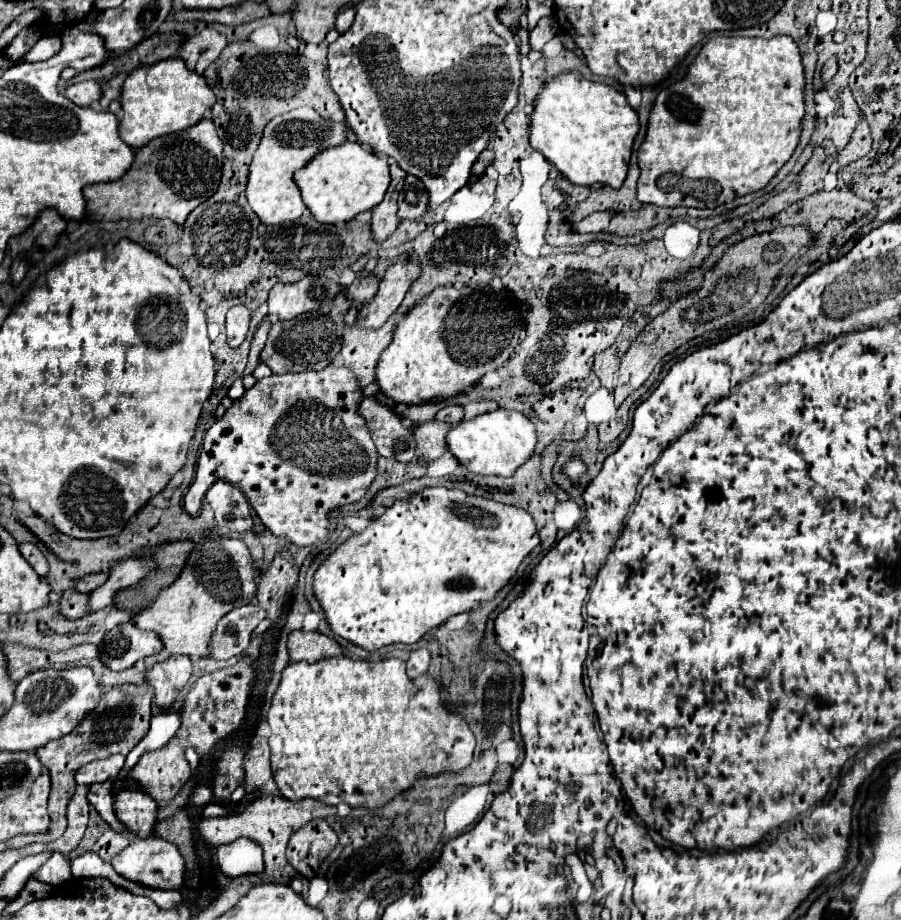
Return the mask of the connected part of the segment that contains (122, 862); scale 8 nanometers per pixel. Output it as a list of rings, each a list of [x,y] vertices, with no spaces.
[[[138,838],[132,844],[128,844],[128,848],[124,848],[120,854],[116,854],[112,858],[112,866],[116,868],[116,872],[120,872],[122,876],[136,880],[148,888],[164,888],[164,890],[178,890],[184,884],[184,874],[186,874],[186,862],[180,854],[180,850],[170,844],[168,840],[162,838]]]

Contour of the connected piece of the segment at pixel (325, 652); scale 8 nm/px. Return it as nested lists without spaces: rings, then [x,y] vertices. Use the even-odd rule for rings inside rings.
[[[296,630],[288,636],[288,654],[292,662],[316,662],[332,656],[342,656],[342,646],[334,638],[320,632]]]

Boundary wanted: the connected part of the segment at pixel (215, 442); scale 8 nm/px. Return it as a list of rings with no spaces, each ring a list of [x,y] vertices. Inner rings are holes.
[[[330,364],[318,372],[272,374],[258,380],[208,428],[200,448],[196,480],[188,488],[184,500],[186,512],[196,516],[208,488],[216,480],[228,480],[244,492],[250,506],[274,536],[284,538],[298,548],[322,544],[330,532],[330,514],[360,502],[376,478],[378,452],[372,444],[366,420],[358,414],[362,398],[362,386],[356,380],[356,374],[344,366]]]

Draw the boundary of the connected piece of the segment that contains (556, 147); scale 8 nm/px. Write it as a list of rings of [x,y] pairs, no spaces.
[[[564,72],[544,84],[530,116],[530,144],[566,180],[578,186],[608,184],[620,188],[628,174],[632,144],[640,130],[638,114],[612,86]]]

